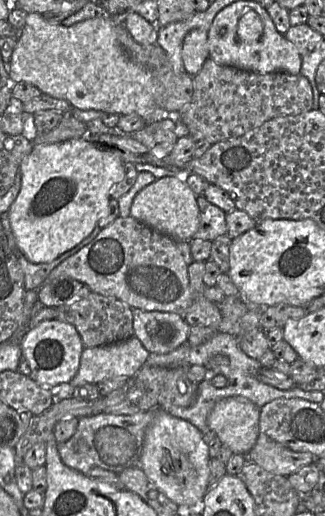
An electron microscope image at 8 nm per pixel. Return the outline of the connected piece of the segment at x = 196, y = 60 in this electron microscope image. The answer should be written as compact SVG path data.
M195 28L190 30L183 39L182 60L186 72L194 77L209 58L208 31Z

